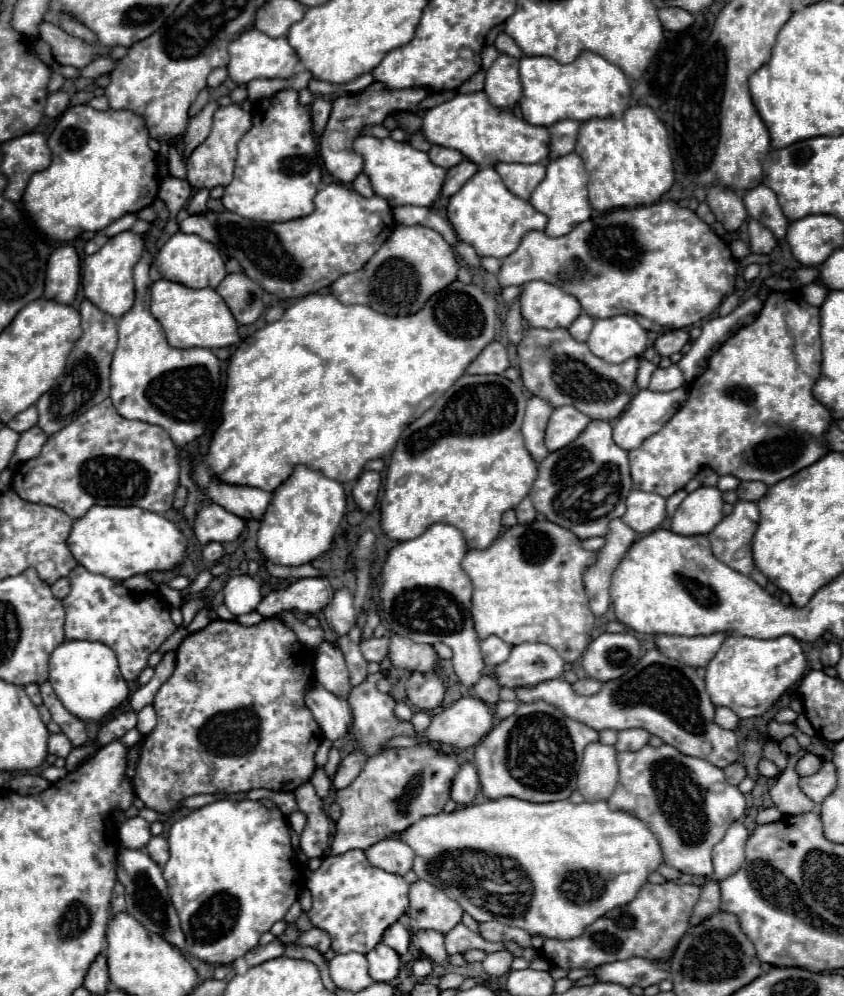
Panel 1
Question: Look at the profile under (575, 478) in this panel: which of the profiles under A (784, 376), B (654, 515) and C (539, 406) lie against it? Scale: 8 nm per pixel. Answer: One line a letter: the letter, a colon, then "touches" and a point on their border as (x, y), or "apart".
A: touches (630, 469)
B: touches (625, 502)
C: touches (545, 458)

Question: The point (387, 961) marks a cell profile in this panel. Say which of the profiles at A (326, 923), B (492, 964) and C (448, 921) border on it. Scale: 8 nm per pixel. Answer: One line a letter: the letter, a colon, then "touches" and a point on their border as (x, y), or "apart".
A: touches (373, 947)
B: apart
C: apart

